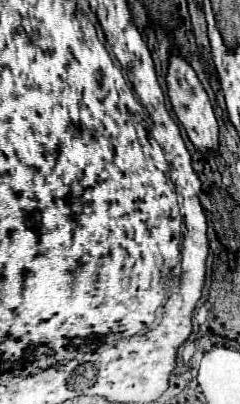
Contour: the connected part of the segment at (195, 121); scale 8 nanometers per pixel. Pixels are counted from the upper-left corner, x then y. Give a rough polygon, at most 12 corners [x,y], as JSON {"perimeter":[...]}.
{"perimeter":[[172,55],[168,97],[192,145],[218,151],[218,121],[202,83]]}

